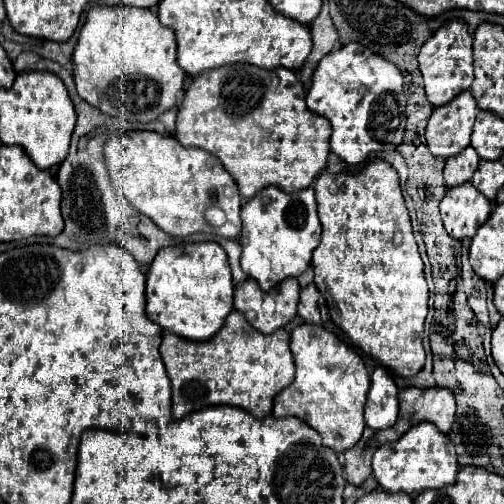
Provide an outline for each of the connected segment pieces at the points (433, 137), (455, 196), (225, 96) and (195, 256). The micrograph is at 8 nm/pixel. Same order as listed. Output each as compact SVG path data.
M464 90L448 104L434 108L426 126L428 150L440 158L450 158L462 152L470 144L476 114L478 106L470 90Z
M472 182L448 188L440 202L440 216L452 238L472 238L476 228L490 216L490 200Z
M228 64L208 72L202 72L194 78L190 88L184 94L182 106L176 118L174 136L184 146L194 146L216 156L224 170L234 178L244 198L252 198L258 190L266 186L278 186L284 192L304 190L312 186L316 176L326 166L330 152L328 140L332 134L330 122L324 116L318 116L306 108L306 92L288 68L264 70L252 64Z
M190 242L158 250L148 268L146 314L152 322L186 340L202 342L222 328L224 318L232 312L234 284L226 252L216 242Z

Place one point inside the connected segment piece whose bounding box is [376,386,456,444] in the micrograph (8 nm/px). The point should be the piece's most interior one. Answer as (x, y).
(436, 405)

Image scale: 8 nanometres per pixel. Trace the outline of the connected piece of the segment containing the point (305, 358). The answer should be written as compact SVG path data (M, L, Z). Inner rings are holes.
M300 324L294 328L290 350L296 362L296 378L274 398L272 414L278 418L296 416L310 424L328 448L336 452L350 450L366 428L364 404L370 388L370 374L360 354L344 344L334 332L318 324Z

